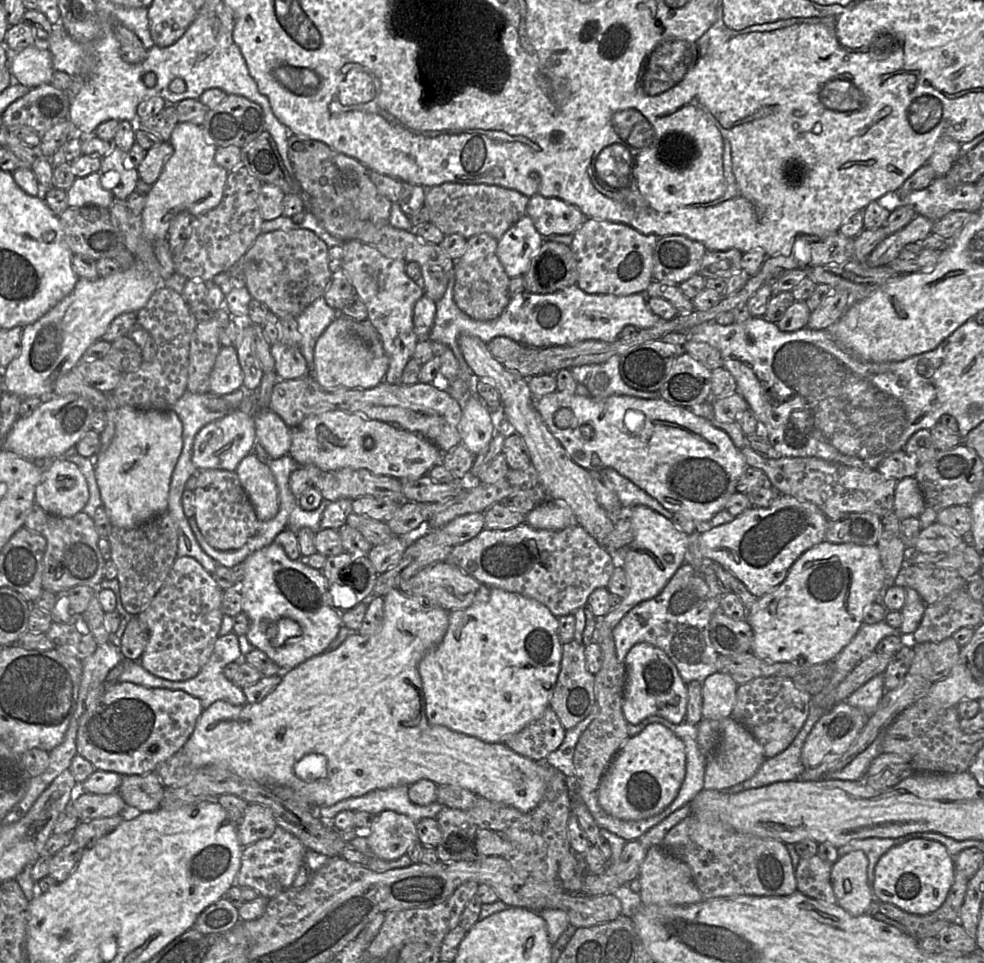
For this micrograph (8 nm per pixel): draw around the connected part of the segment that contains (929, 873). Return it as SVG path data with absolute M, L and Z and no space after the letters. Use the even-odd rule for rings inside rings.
M913 839L887 851L874 871L876 897L884 903L914 915L935 912L945 901L954 881L953 857L941 843L929 839Z

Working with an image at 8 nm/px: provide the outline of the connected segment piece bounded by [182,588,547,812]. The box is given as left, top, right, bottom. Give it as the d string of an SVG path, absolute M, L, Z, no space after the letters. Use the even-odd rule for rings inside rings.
M393 588L384 596L384 619L381 628L372 635L361 635L357 631L349 636L333 650L327 650L313 656L291 670L284 670L282 680L278 686L269 693L261 702L246 703L241 706L232 705L226 701L218 700L204 709L198 718L195 728L186 741L182 750L188 756L191 764L197 768L208 765L216 765L249 780L253 780L263 786L288 787L301 796L309 799L315 807L332 806L342 800L359 797L366 793L395 787L399 785L411 785L421 779L428 779L439 785L455 785L465 788L477 796L490 801L513 806L522 812L529 812L541 801L547 786L547 769L543 761L536 761L524 757L503 743L486 743L476 737L450 730L447 727L434 725L428 722L425 713L425 699L421 677L418 672L418 664L422 657L437 646L443 640L449 626L449 611L439 606L430 605L425 600L407 595L399 588ZM318 754L325 758L322 760L322 768L318 777L313 781L303 781L294 773L295 764L304 756Z

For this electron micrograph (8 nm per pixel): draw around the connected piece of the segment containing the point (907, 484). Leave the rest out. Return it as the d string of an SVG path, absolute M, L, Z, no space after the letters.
M914 477L898 481L895 489L894 513L900 521L918 518L926 508L922 491Z

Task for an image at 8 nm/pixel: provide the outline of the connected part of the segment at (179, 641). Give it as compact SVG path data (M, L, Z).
M177 557L157 594L149 605L136 616L147 626L149 640L139 664L151 674L172 681L185 681L195 677L209 660L221 626L223 590L213 574L207 572L193 557Z

